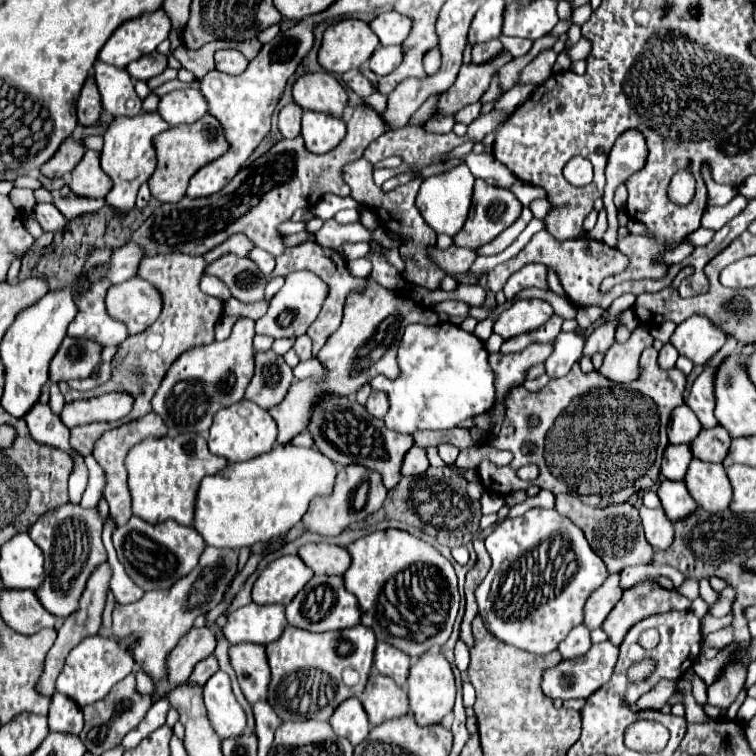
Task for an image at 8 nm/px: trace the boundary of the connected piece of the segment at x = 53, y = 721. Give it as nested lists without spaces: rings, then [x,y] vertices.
[[[54,693],[50,713],[48,713],[48,727],[50,731],[56,731],[56,733],[80,735],[84,727],[84,715],[72,699],[66,699],[66,695]]]

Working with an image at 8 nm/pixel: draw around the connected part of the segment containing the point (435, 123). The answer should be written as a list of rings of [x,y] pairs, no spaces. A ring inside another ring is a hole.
[[[435,115],[431,117],[424,125],[423,128],[427,132],[433,132],[437,134],[445,134],[452,131],[453,126],[455,125],[454,116],[444,116]]]

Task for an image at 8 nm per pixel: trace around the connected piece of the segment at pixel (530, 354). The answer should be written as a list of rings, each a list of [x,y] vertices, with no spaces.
[[[552,341],[550,343],[534,343],[526,347],[520,353],[502,353],[494,351],[490,353],[490,365],[496,371],[496,401],[500,401],[506,393],[508,387],[512,385],[522,385],[524,383],[524,371],[532,365],[542,363],[552,351]]]

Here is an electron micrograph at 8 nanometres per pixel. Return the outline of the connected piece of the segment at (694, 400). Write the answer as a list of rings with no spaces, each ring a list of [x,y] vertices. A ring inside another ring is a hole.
[[[733,337],[727,339],[723,347],[708,361],[706,369],[700,373],[700,377],[694,381],[686,405],[696,413],[704,429],[710,429],[718,425],[718,419],[714,417],[714,375],[718,373],[718,367],[722,365],[722,359],[738,348],[738,342]]]

